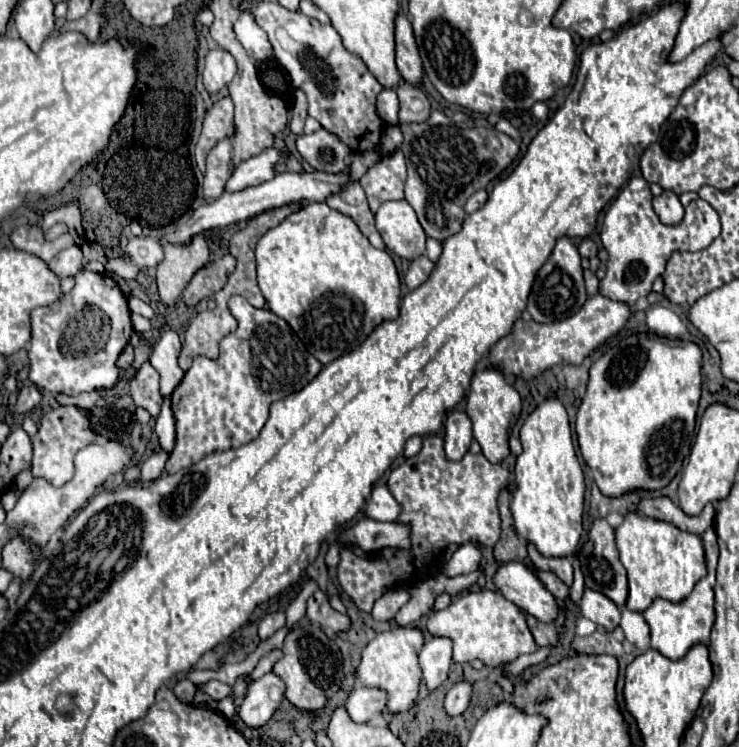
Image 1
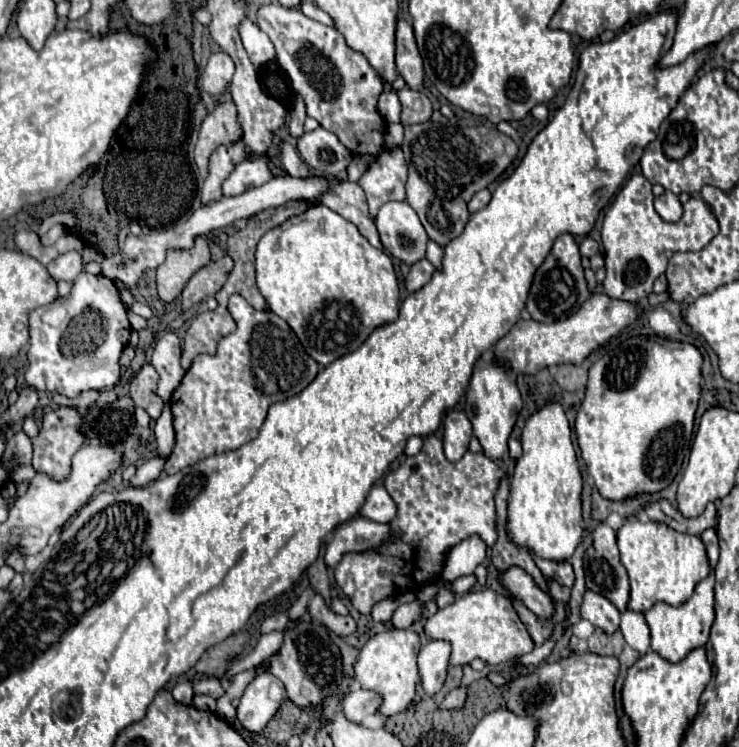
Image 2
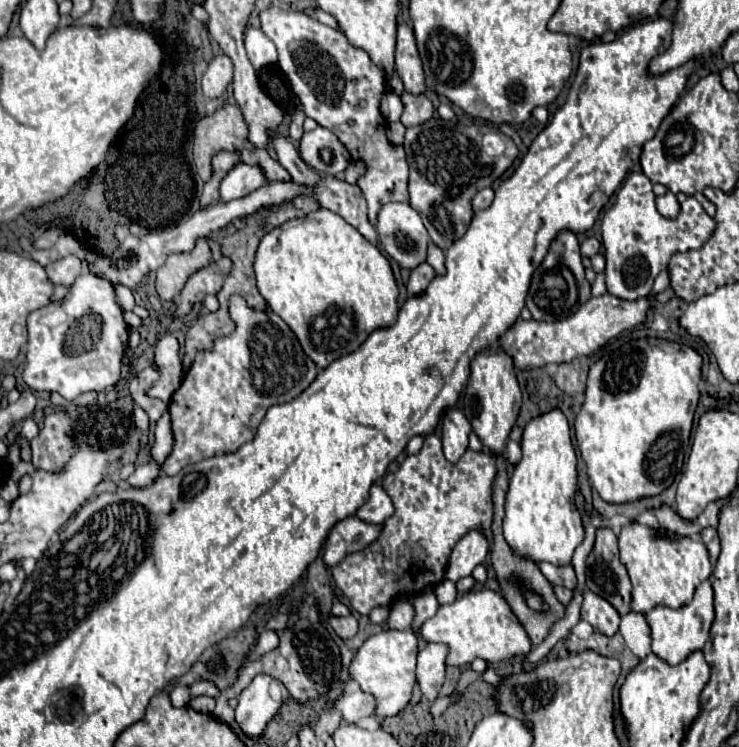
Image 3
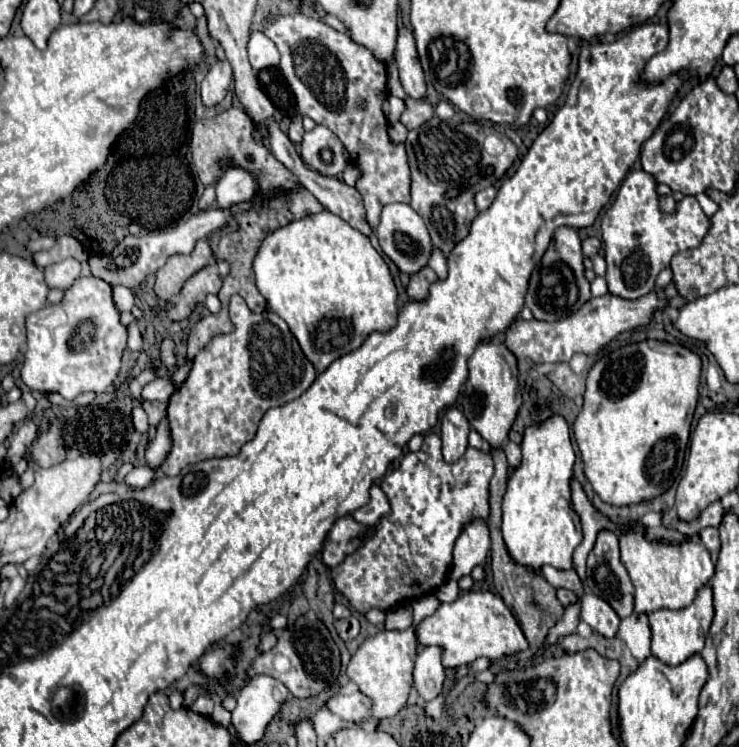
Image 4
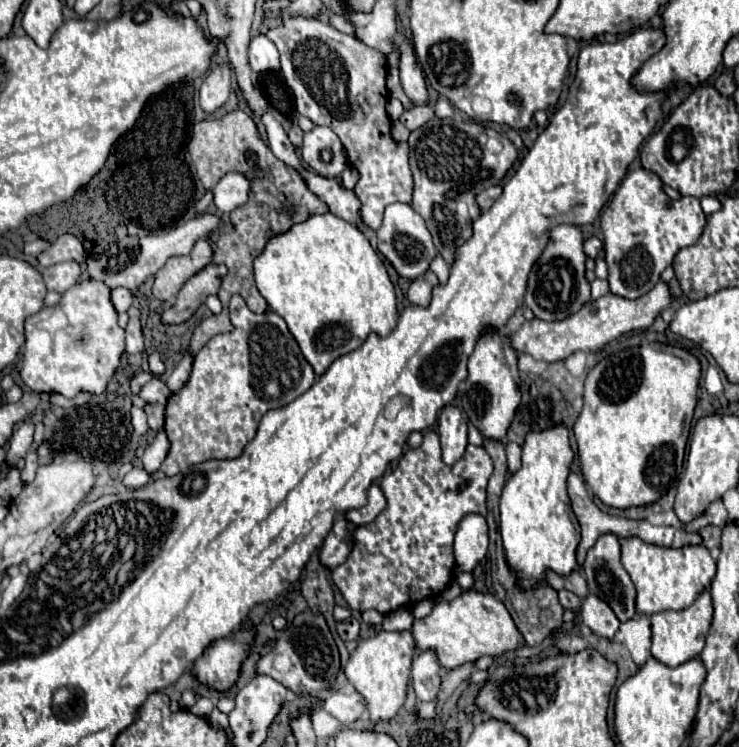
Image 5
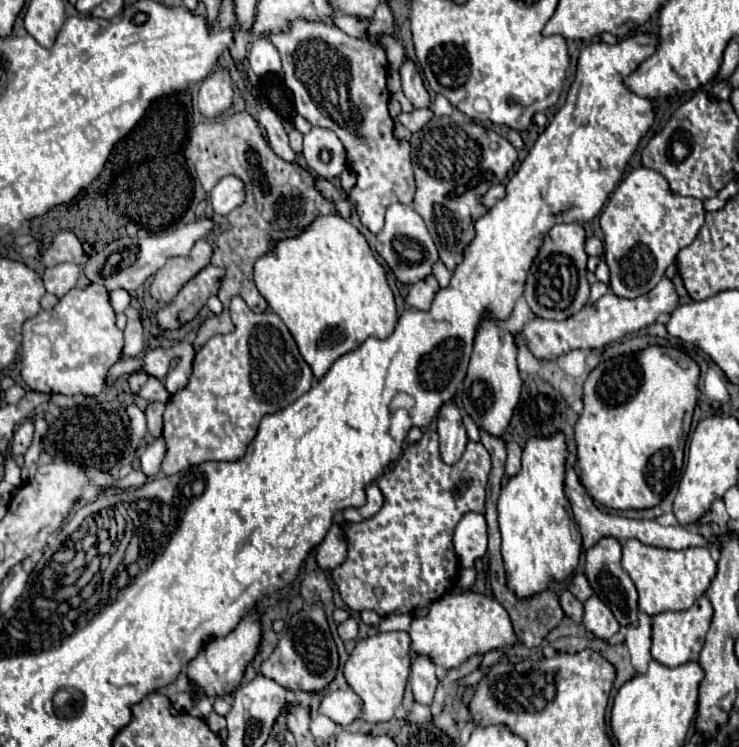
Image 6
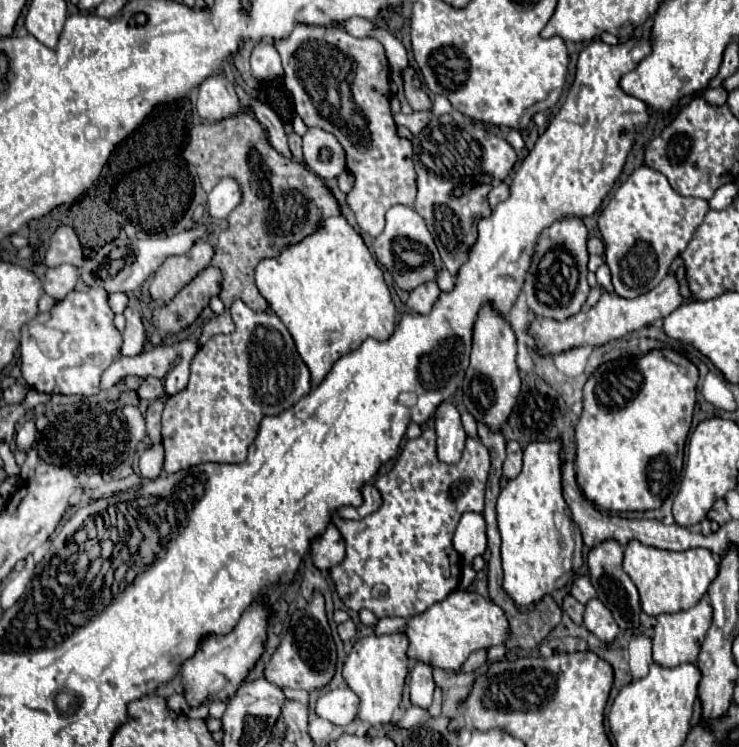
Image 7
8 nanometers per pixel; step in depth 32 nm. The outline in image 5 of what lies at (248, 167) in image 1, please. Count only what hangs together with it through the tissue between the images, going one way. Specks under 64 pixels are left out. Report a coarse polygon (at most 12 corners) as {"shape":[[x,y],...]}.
{"shape":[[228,172],[214,186],[216,210],[246,204],[250,180]]}

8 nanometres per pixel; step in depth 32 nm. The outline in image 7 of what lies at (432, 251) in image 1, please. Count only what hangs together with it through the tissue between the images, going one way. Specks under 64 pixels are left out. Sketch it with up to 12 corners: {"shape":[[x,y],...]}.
{"shape":[[444,266],[436,272],[436,282],[444,292],[452,288],[452,274]]}

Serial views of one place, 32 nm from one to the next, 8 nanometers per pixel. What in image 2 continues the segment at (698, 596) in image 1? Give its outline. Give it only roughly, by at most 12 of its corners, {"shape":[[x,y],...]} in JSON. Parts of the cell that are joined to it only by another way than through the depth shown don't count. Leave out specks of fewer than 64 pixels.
{"shape":[[702,532],[710,576],[680,606],[644,618],[652,650],[670,662],[704,646],[714,624],[718,536]]}

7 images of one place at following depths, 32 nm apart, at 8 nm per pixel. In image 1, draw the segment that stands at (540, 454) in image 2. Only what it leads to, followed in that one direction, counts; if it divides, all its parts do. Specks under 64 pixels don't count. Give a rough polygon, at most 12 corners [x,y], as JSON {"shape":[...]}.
{"shape":[[564,404],[520,428],[510,502],[542,556],[582,534],[584,474]]}

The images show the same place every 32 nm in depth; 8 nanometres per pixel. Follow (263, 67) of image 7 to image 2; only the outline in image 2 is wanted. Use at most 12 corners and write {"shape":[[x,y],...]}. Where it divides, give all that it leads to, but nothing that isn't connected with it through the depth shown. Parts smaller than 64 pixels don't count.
{"shape":[[248,16],[238,34],[260,66],[276,56],[270,38]]}

